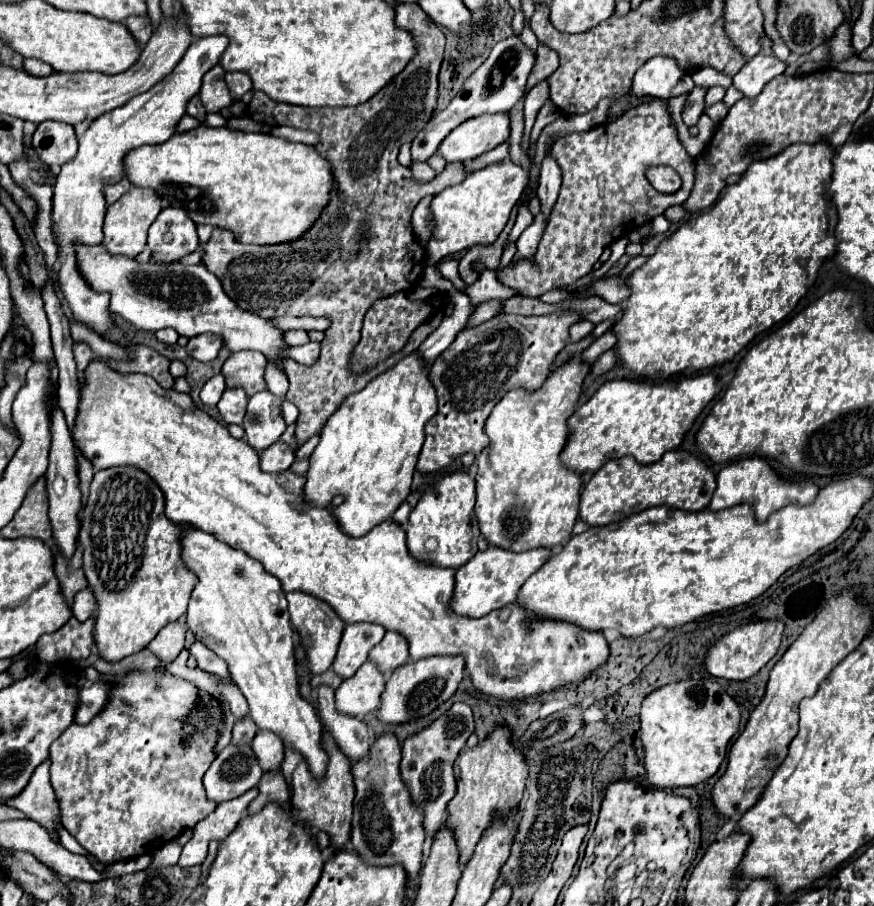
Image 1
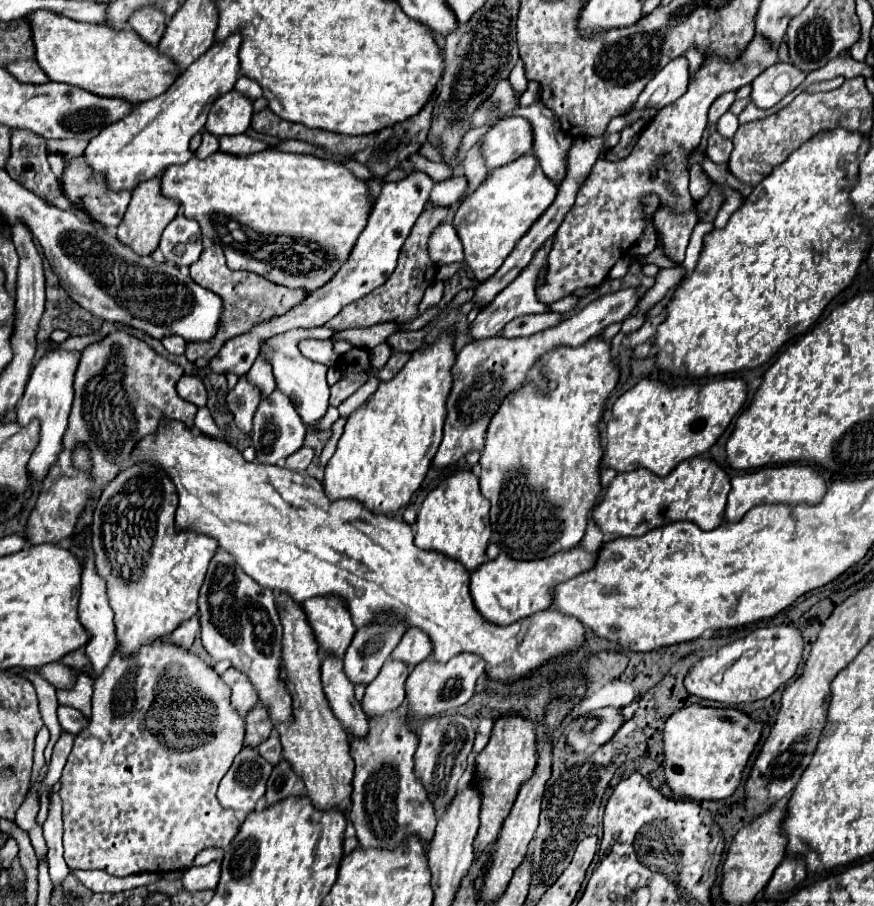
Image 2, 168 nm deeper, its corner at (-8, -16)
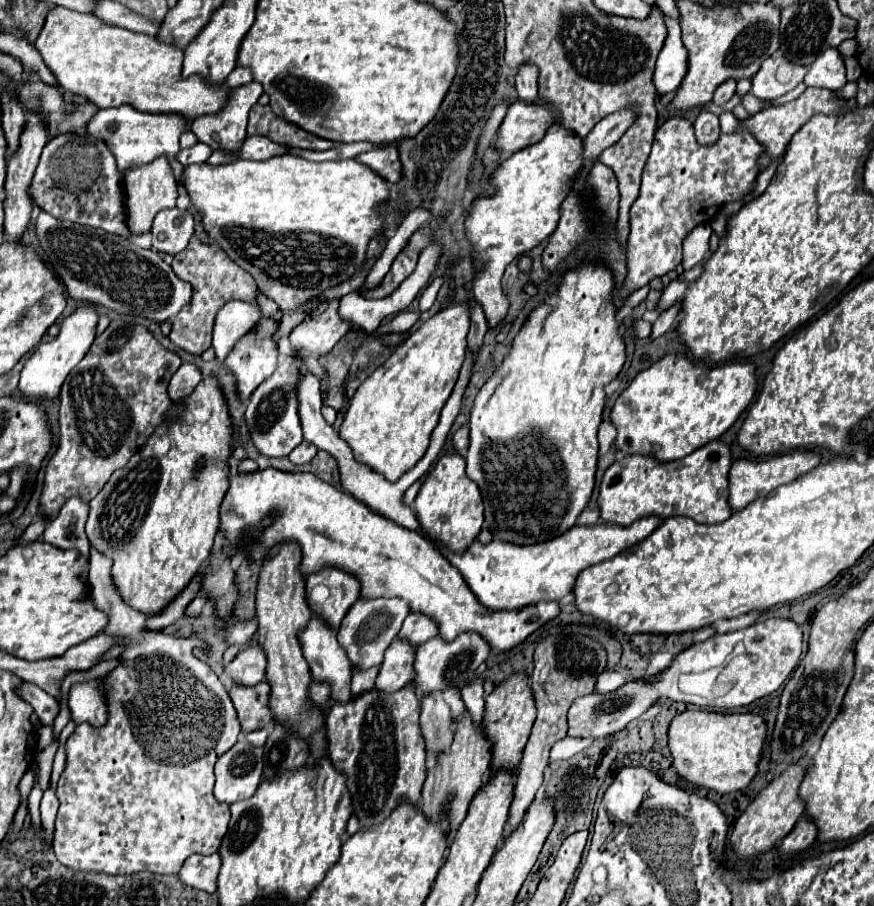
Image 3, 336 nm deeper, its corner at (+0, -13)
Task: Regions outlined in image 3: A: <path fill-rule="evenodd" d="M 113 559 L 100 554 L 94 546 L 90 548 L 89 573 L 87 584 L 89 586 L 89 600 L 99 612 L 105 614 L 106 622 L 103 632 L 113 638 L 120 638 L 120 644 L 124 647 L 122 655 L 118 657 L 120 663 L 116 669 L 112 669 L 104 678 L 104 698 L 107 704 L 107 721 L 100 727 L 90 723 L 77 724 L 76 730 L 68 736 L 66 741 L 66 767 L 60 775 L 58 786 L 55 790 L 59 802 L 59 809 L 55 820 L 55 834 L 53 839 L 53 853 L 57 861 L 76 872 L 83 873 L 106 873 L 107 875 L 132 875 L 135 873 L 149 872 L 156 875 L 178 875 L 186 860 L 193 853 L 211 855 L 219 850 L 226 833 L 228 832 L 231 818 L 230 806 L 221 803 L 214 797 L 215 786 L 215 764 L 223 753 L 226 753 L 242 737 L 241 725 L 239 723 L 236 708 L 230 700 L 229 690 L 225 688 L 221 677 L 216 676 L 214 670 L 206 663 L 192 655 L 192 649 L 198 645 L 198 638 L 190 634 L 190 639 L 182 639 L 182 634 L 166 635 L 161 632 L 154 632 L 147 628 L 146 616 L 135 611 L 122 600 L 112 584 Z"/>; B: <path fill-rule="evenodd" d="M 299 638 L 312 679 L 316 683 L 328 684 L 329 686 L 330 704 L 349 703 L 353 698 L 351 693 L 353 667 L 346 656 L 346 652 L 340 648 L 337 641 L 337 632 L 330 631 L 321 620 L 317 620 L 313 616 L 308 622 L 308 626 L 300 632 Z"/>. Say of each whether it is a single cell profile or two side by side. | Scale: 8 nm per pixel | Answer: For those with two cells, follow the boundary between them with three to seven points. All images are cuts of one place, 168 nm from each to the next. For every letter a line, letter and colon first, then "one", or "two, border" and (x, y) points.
A: one
B: one

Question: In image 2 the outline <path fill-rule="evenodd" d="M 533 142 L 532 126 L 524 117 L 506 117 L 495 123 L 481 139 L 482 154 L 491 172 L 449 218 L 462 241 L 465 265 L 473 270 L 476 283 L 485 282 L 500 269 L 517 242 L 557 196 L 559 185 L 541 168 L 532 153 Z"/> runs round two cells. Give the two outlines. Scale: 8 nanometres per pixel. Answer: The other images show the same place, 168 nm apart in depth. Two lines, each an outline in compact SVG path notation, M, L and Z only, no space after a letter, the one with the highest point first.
M514 116L500 119L481 139L481 149L490 171L514 162L533 151L529 120Z
M531 152L489 172L478 189L461 202L449 219L462 241L465 265L473 270L476 283L485 282L500 269L517 242L552 205L558 187Z

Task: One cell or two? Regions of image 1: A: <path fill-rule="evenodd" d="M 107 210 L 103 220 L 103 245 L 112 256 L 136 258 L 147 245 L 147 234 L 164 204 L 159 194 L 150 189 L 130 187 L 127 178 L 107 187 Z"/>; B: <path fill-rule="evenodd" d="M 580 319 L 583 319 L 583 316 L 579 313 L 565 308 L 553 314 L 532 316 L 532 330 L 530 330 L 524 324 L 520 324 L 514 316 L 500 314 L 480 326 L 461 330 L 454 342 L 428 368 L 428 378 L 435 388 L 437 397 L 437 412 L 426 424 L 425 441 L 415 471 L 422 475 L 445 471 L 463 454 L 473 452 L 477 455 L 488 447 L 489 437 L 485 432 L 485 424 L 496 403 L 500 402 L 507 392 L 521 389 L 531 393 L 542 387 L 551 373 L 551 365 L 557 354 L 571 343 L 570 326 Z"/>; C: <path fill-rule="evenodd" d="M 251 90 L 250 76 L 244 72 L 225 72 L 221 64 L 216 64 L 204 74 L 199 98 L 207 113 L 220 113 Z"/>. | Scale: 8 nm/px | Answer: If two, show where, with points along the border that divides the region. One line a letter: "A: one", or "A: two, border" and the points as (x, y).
A: two, border (131, 187), (125, 194), (107, 205)
B: one
C: two, border (227, 72), (224, 75), (224, 81), (230, 95), (235, 100)

